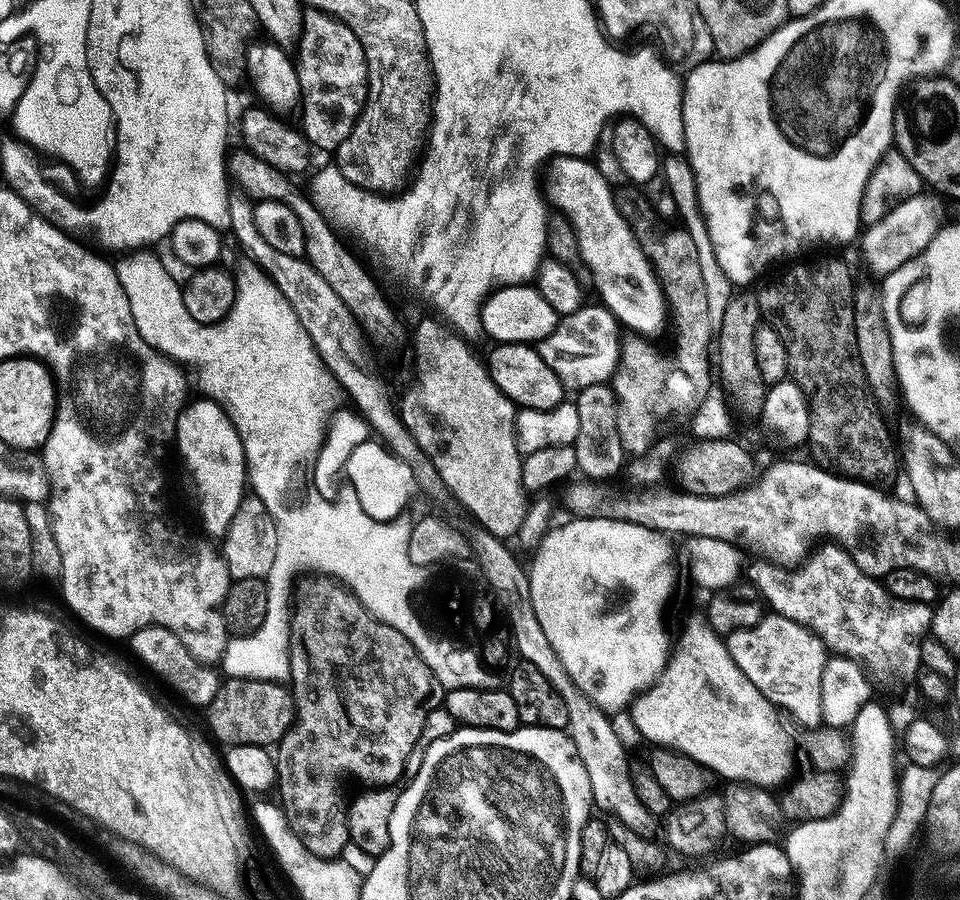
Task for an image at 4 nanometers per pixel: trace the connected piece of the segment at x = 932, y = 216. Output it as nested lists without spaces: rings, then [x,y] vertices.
[[[921,194],[906,198],[906,202],[896,206],[886,218],[882,218],[882,222],[869,224],[863,229],[858,245],[860,244],[867,262],[874,271],[880,272],[879,274],[887,274],[898,270],[898,266],[922,254],[922,250],[926,250],[926,246],[930,246],[932,239],[940,233],[942,227],[940,203],[942,200],[939,195],[928,195],[932,196]]]

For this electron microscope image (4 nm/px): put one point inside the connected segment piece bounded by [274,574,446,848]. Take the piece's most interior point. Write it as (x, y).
(362, 693)

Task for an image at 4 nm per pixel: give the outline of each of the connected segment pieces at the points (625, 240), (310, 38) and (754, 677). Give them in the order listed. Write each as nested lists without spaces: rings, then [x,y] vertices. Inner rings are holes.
[[[559,156],[553,159],[546,168],[546,200],[559,215],[567,216],[574,226],[578,238],[580,258],[585,267],[592,271],[591,287],[596,287],[599,303],[609,308],[629,333],[639,334],[644,338],[656,336],[664,328],[664,319],[669,319],[670,311],[665,303],[665,296],[649,253],[644,253],[641,241],[632,232],[631,226],[619,212],[617,197],[608,185],[608,180],[592,165],[591,159],[583,156]]]
[[[308,8],[301,24],[294,63],[300,83],[299,107],[304,107],[302,131],[313,149],[320,148],[328,154],[354,130],[356,119],[368,100],[368,63],[362,50],[362,42],[336,17],[317,8]]]
[[[768,614],[753,628],[730,633],[726,643],[738,670],[742,670],[777,709],[788,711],[808,730],[815,729],[823,721],[822,674],[830,653],[823,641],[805,625],[785,616]]]

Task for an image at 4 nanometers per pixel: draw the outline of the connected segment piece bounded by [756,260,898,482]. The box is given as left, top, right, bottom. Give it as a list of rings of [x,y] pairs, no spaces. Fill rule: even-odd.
[[[816,260],[813,264],[796,264],[788,268],[777,280],[772,280],[764,289],[756,292],[761,317],[782,338],[786,346],[788,376],[808,399],[810,430],[808,440],[821,448],[830,459],[836,460],[835,467],[849,478],[876,482],[898,468],[898,448],[894,436],[888,433],[888,424],[876,405],[874,389],[868,384],[858,358],[858,342],[854,338],[854,310],[852,309],[852,272],[840,260]]]

